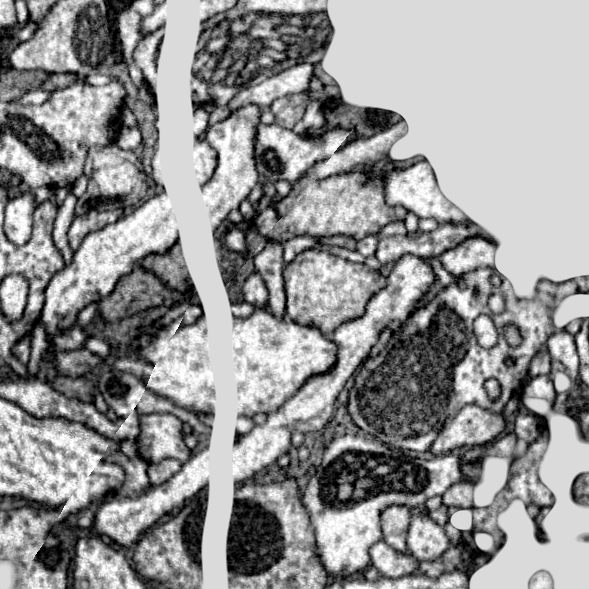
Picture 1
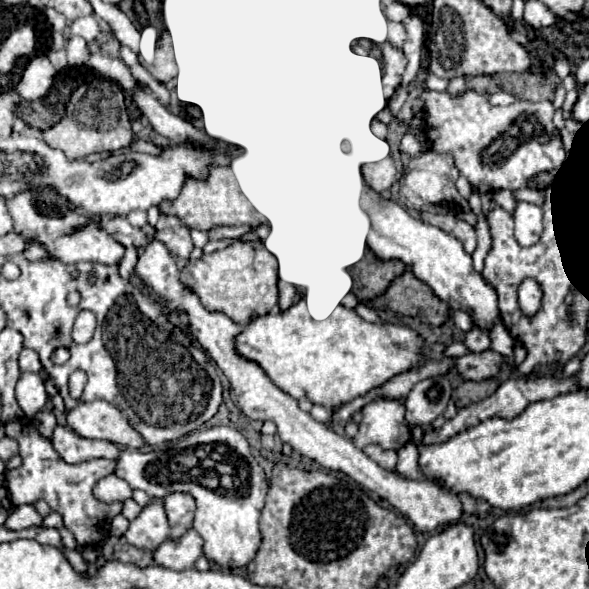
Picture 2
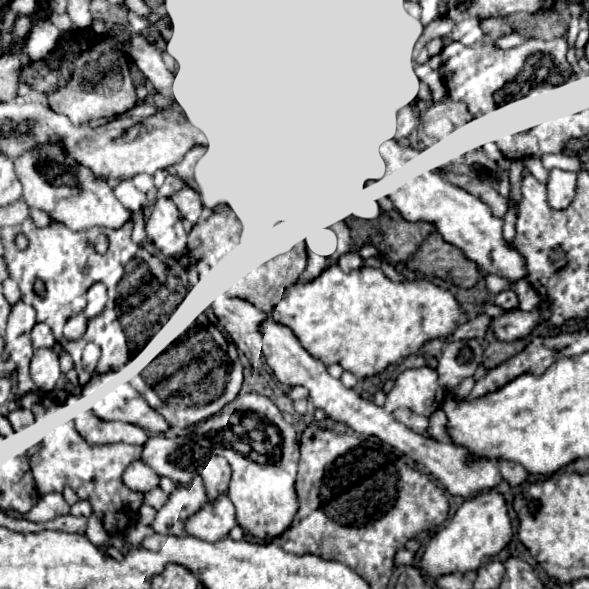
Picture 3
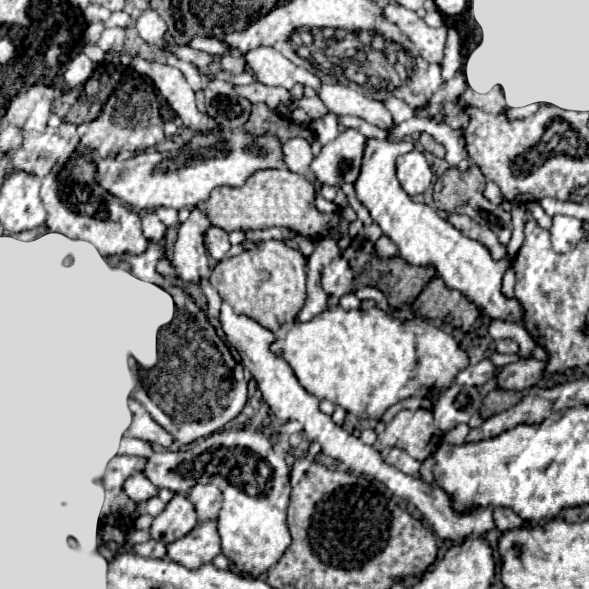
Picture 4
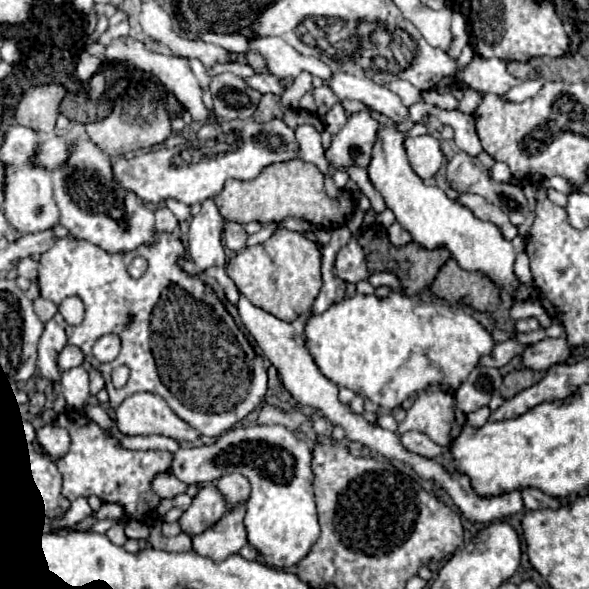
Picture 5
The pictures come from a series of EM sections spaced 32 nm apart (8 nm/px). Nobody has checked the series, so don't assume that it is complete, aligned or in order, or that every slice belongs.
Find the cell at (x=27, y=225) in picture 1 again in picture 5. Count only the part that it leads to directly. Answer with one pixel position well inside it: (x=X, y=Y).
(x=583, y=211)

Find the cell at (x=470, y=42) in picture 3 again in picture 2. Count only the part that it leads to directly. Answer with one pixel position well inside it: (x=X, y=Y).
(x=457, y=86)

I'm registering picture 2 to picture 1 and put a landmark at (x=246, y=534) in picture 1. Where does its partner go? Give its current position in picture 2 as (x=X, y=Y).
(x=325, y=521)

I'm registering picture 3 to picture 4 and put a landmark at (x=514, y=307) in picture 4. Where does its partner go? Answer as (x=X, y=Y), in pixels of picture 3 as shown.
(x=514, y=262)

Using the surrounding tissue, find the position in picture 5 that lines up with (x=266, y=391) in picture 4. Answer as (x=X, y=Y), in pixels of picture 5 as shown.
(x=287, y=381)

